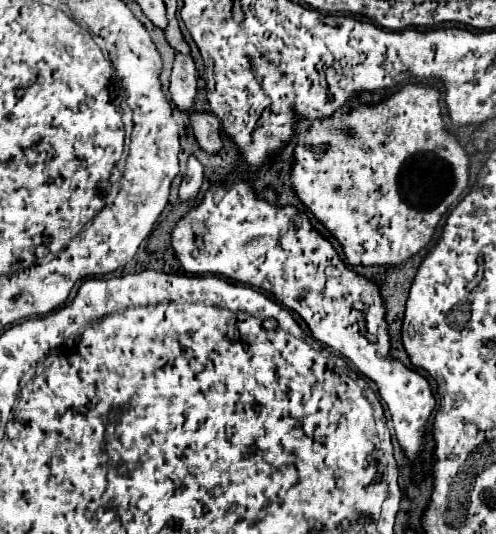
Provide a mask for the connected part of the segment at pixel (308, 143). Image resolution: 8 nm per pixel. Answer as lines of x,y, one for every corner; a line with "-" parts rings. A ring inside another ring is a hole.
408,84
348,114
302,126
296,134
290,182
298,200
342,244
350,266
402,266
430,244
440,218
468,188
468,170
468,152
444,126
440,90
434,84

